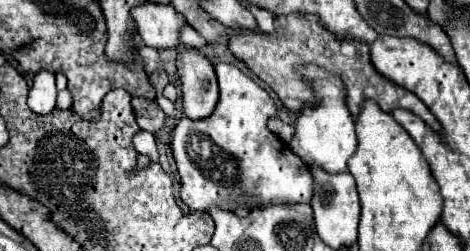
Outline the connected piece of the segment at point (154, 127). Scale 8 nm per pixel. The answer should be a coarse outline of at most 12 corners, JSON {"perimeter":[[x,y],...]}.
{"perimeter":[[131,98],[141,130],[163,128],[165,114],[155,100]]}

